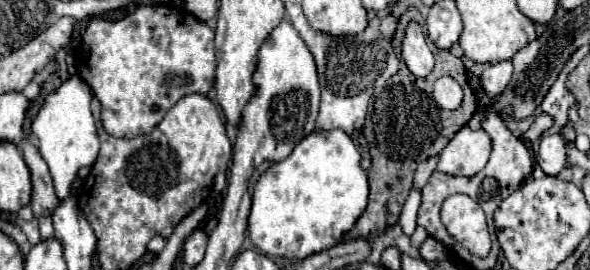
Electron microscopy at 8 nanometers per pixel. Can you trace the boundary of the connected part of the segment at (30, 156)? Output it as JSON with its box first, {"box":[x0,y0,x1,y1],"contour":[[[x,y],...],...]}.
{"box":[17,137,57,217],"contour":[[[23,137],[23,141],[17,145],[23,151],[23,159],[31,171],[31,207],[35,217],[41,217],[43,213],[51,213],[57,207],[57,197],[53,191],[53,181],[47,169],[47,163],[43,161],[39,149],[33,145],[29,137]]]}

